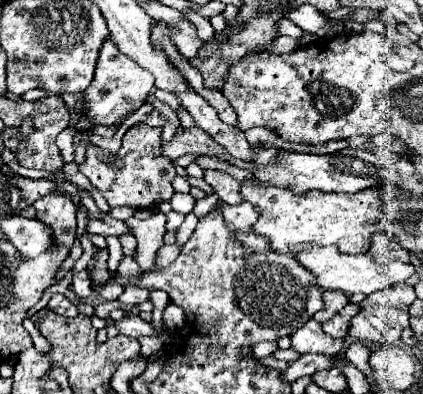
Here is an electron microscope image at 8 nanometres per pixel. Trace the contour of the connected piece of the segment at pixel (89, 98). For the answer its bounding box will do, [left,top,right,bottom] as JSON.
[74,38,156,146]

